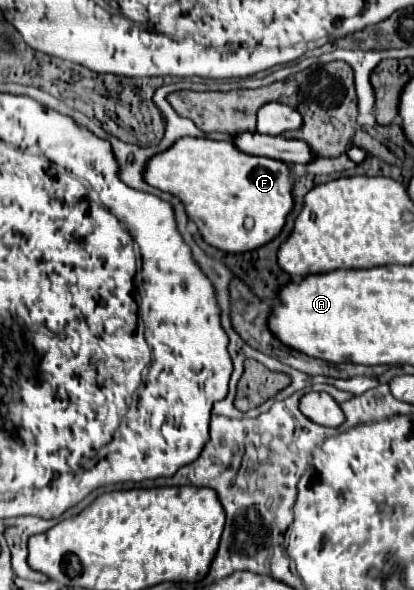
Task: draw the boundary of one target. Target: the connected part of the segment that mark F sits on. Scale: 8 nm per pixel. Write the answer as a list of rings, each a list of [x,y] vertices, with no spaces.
[[[194,137],[178,139],[172,149],[156,153],[154,157],[150,157],[150,161],[146,161],[146,173],[142,177],[148,185],[178,197],[188,219],[196,223],[202,239],[224,253],[244,253],[262,247],[280,233],[280,229],[284,227],[284,219],[292,209],[292,183],[288,179],[286,163],[270,157],[242,153],[228,141]]]

